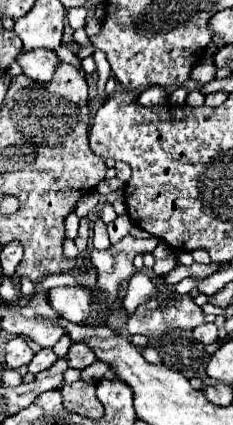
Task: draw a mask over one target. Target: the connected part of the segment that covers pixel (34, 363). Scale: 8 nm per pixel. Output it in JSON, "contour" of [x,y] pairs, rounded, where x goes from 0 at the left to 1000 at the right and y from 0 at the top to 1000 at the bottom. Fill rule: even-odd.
{"contour":[[[176,821],[120,856],[120,873],[159,882],[167,875],[185,873],[185,868],[210,868],[245,845],[253,845],[253,840],[236,835],[227,821]]]}

